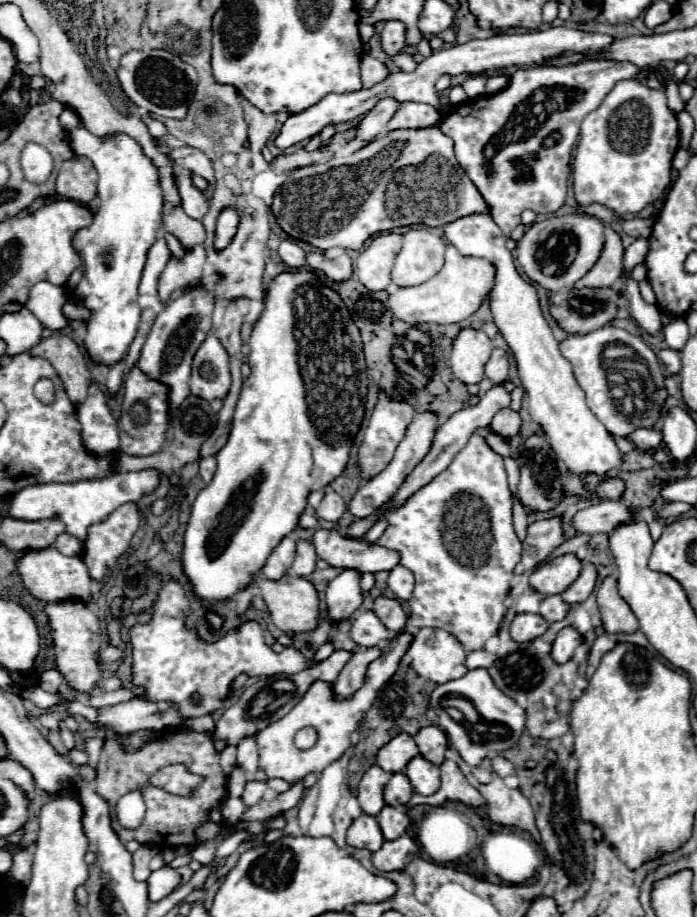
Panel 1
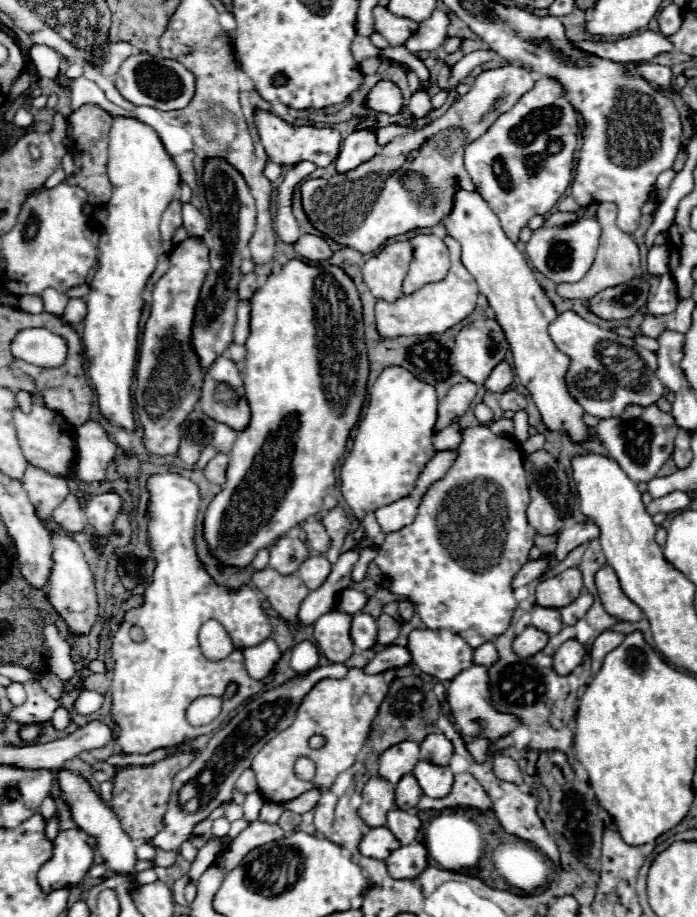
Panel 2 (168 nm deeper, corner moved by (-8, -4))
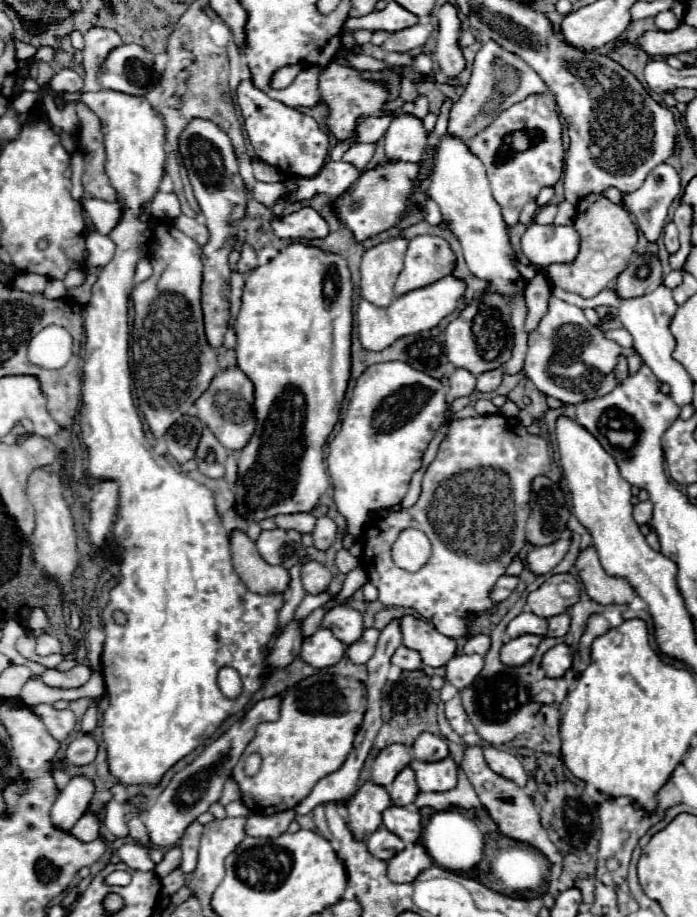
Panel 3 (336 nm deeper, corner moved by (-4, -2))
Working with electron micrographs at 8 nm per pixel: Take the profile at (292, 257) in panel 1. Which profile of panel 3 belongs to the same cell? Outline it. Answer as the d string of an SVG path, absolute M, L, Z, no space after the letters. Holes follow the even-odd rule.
M255 182L251 188L251 194L255 200L259 200L265 206L273 206L283 194L287 192L285 182L275 182L275 184L267 184L267 182Z

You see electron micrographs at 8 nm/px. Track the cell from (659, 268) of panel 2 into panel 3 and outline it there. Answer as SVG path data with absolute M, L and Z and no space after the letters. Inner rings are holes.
M661 164L651 170L639 190L621 194L623 208L637 218L649 242L657 242L667 220L669 206L681 194L681 178L673 166Z

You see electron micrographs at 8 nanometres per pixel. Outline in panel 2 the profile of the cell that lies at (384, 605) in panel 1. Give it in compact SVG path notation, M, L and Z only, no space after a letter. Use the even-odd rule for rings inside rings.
M381 614L377 618L377 626L379 626L379 636L377 636L379 644L391 644L401 632L401 622L389 614Z

